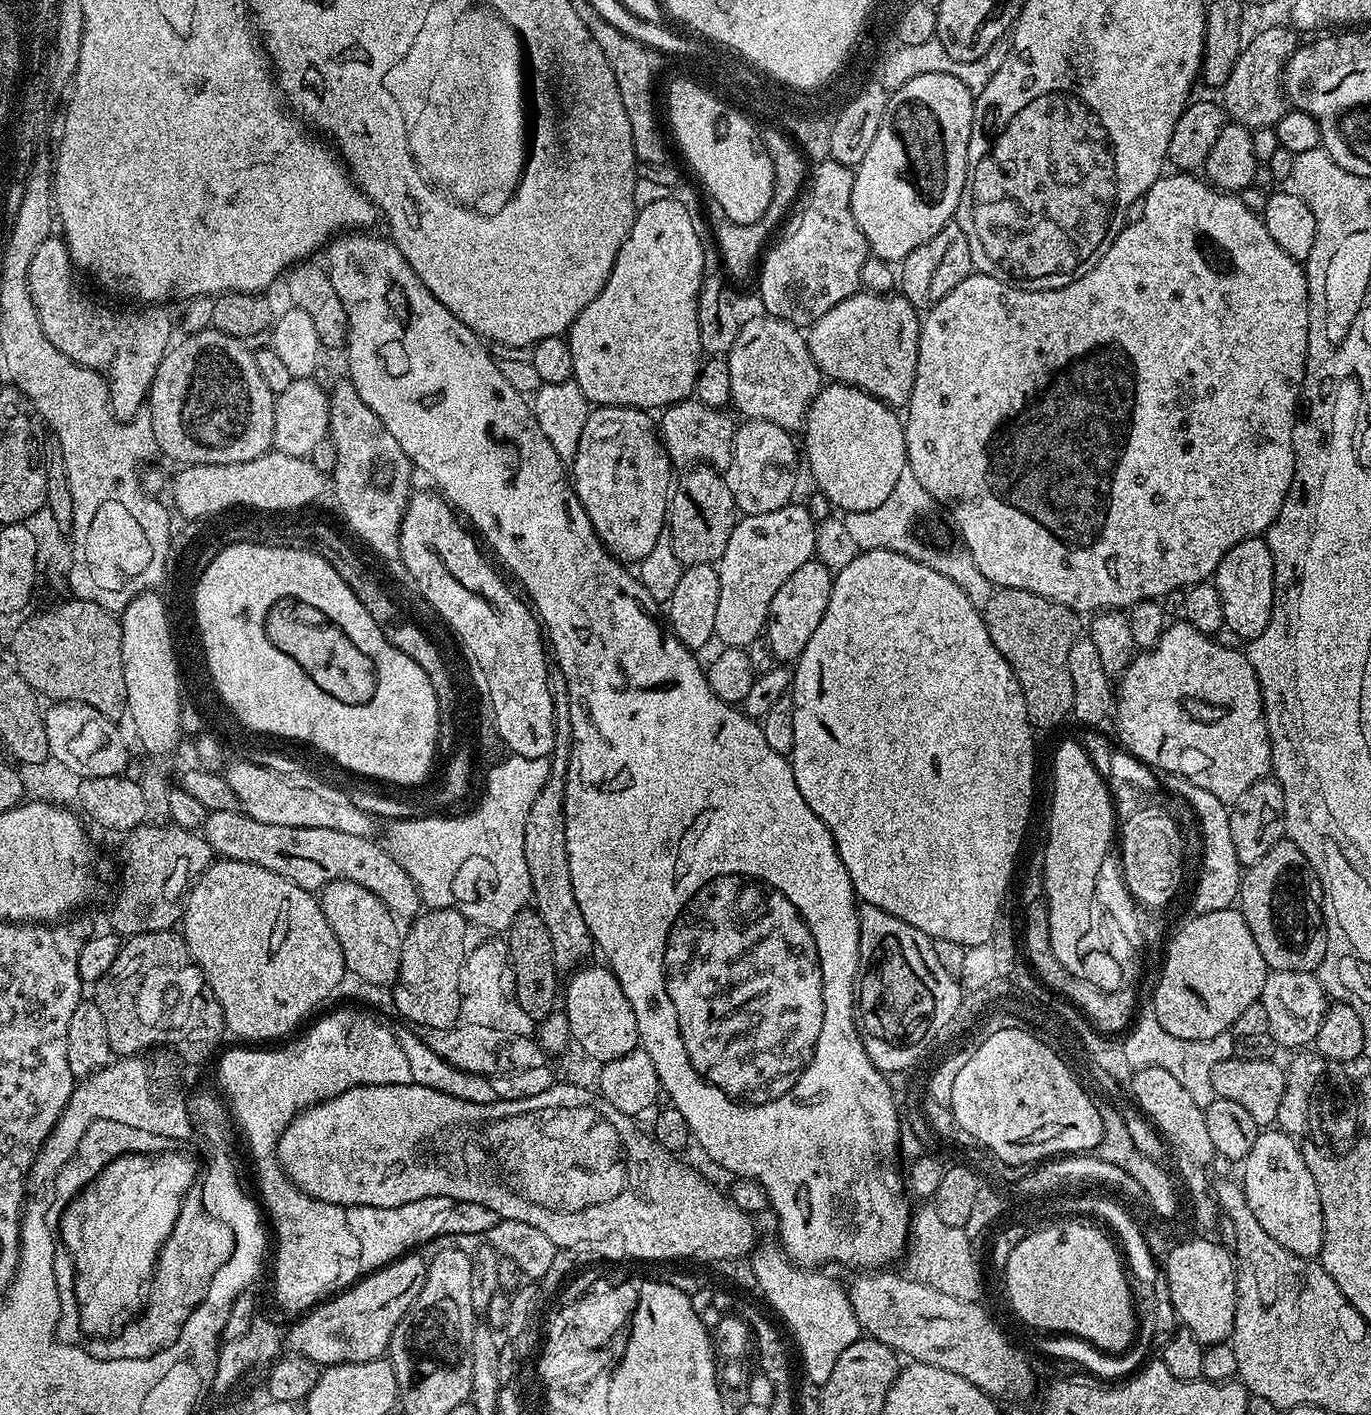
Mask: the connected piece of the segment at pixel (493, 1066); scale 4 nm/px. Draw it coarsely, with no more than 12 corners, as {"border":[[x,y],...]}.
{"border":[[457,1023],[416,1033],[444,1061],[480,1076],[547,1063],[537,1039]]}

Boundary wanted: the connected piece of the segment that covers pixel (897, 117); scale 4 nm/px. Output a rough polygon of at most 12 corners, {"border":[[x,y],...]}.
{"border":[[921,71],[854,168],[871,255],[899,262],[953,223],[971,90]]}

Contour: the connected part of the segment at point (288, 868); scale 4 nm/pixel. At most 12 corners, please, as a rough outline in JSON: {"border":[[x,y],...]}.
{"border":[[208,813],[217,857],[319,890],[366,886],[401,921],[410,874],[372,836]]}

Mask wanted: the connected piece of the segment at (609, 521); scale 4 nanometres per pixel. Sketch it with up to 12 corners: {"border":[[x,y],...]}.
{"border":[[593,407],[572,488],[621,562],[666,531],[674,465],[643,408]]}

